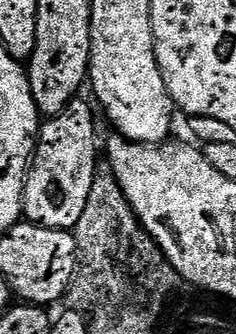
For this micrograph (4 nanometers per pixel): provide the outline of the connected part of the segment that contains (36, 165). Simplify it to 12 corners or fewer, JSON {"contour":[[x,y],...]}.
{"contour":[[93,103],[39,127],[23,217],[75,231],[98,181]]}

